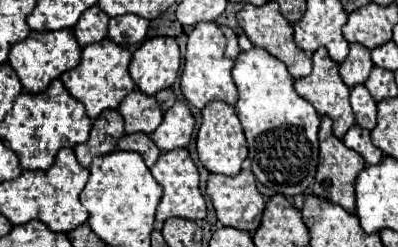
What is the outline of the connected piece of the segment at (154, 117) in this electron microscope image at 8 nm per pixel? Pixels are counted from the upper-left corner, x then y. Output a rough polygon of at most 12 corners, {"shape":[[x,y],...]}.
{"shape":[[129,93],[119,113],[125,133],[153,133],[161,123],[155,97]]}

